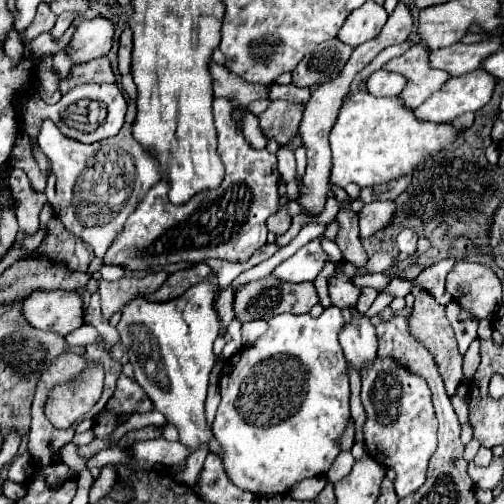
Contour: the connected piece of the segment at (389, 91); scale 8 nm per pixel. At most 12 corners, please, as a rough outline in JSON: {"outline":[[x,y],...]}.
{"outline":[[374,71],[366,91],[374,97],[394,97],[406,85],[400,73]]}

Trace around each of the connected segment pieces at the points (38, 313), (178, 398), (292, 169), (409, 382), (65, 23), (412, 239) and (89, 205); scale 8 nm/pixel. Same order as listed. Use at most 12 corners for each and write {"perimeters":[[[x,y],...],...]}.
{"perimeters":[[[36,291],[26,321],[66,337],[84,323],[78,291]],[[216,271],[116,325],[136,383],[190,451],[204,415]],[[280,147],[278,171],[284,181],[296,177],[294,151]],[[386,357],[362,365],[364,443],[396,471],[426,481],[438,421],[426,381]],[[66,11],[58,15],[52,37],[60,39],[62,33],[74,23],[78,13]],[[402,229],[398,249],[408,257],[416,255],[418,233]],[[44,119],[46,197],[102,257],[158,183],[124,125],[84,145]]]}

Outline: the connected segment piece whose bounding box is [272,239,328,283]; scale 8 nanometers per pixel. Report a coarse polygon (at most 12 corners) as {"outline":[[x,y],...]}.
{"outline":[[312,239],[272,273],[290,283],[314,281],[328,255]]}

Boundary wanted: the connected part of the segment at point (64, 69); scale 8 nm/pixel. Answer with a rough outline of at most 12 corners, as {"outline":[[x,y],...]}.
{"outline":[[66,49],[54,53],[54,67],[62,79],[70,73],[72,61]]}

